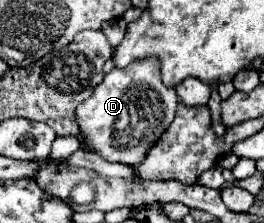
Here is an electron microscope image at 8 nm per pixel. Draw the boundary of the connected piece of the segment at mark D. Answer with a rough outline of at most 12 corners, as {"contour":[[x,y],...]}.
{"contour":[[158,60],[114,68],[76,108],[82,146],[138,164],[174,120]]}

